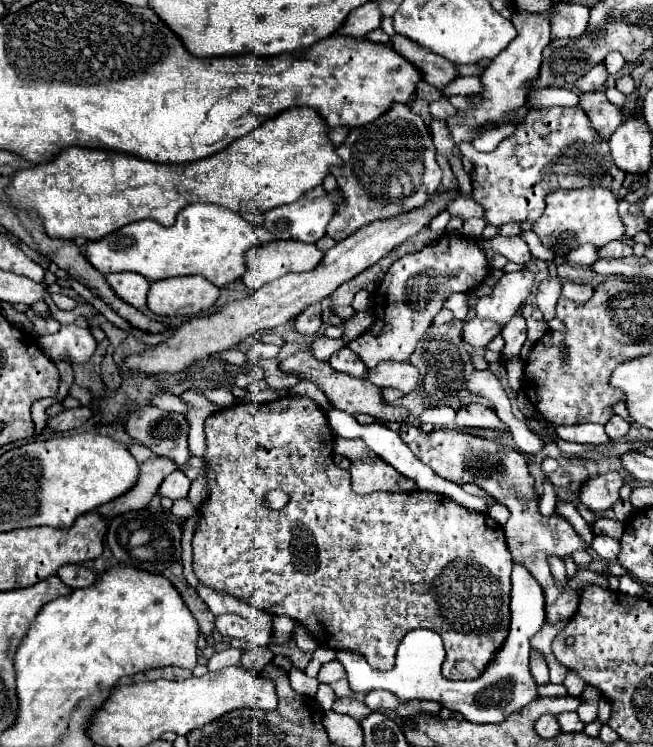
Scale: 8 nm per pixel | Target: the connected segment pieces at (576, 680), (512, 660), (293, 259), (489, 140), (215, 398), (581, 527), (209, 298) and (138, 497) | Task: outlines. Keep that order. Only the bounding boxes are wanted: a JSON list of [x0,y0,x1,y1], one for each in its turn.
[[564,672,584,696],[336,564,544,722],[242,240,322,290],[473,123,516,152],[204,387,235,408],[554,502,594,542],[148,278,220,316],[98,456,176,518]]

